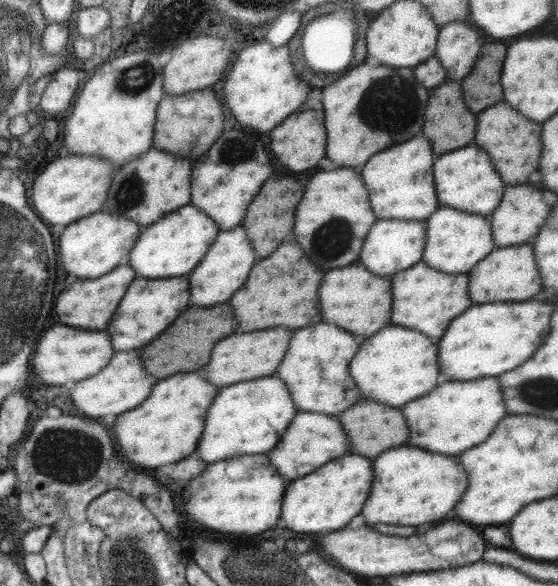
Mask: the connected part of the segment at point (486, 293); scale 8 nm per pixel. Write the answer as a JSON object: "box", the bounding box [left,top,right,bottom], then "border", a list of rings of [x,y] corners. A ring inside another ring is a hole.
{"box":[468,243,542,303],"border":[[[531,243],[516,245],[492,251],[484,260],[478,262],[469,272],[468,293],[474,303],[494,303],[494,301],[526,301],[542,291],[542,279],[536,269],[536,259]]]}

